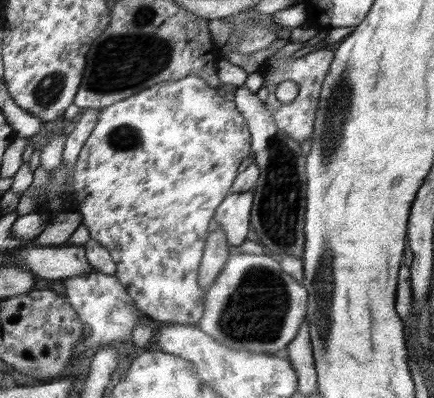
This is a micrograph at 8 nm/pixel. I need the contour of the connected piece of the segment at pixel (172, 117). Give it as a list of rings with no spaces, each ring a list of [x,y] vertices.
[[[187,76],[177,81],[165,81],[138,94],[105,106],[100,110],[95,127],[79,154],[73,172],[73,193],[76,196],[75,210],[83,217],[82,224],[87,228],[91,239],[101,243],[111,254],[117,270],[114,277],[127,290],[135,306],[154,321],[196,325],[205,310],[205,292],[197,284],[199,263],[203,258],[203,249],[208,237],[207,229],[214,218],[215,209],[229,194],[229,189],[237,177],[237,168],[249,155],[251,134],[243,116],[237,111],[233,102],[228,102],[217,94],[216,90],[207,86],[203,78]]]

